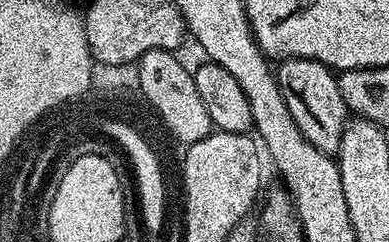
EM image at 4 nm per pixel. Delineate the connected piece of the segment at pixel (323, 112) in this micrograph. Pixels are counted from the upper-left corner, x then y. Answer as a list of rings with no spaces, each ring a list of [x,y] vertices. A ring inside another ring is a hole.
[[[302,57],[278,60],[275,72],[283,103],[287,103],[287,111],[291,111],[291,119],[295,127],[299,127],[303,139],[307,139],[311,147],[319,147],[319,151],[336,155],[345,125],[351,120],[349,108],[343,103],[343,95],[339,95],[338,74],[328,65]]]

